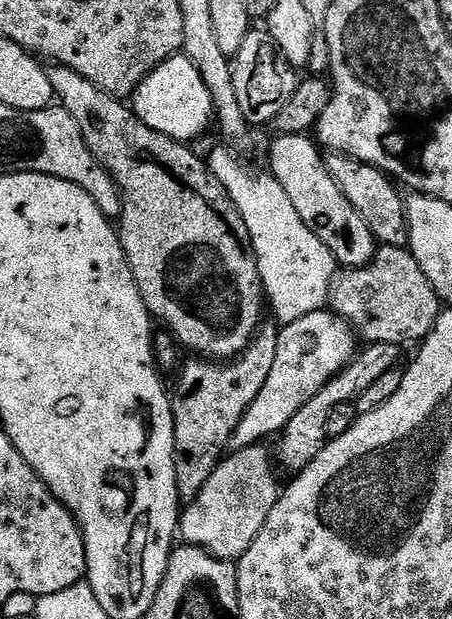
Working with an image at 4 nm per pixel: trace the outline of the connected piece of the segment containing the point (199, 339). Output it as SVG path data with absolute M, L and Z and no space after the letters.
M51 65L47 69L46 75L52 84L61 109L68 111L76 120L76 124L80 124L80 132L84 136L92 156L96 156L98 163L110 173L112 180L122 191L122 217L120 225L117 227L118 239L122 242L122 251L128 260L132 276L140 288L140 296L148 308L151 319L155 323L162 322L158 324L169 330L185 349L187 346L188 349L195 350L198 353L195 355L201 356L203 359L233 360L237 358L239 354L242 354L250 347L255 334L258 333L263 325L264 291L262 277L260 276L260 264L256 260L256 252L252 248L252 236L248 236L248 224L244 224L244 216L240 216L240 212L236 208L232 196L224 188L224 184L220 184L220 180L216 180L216 176L212 176L209 165L203 159L201 162L190 151L191 147L187 143L178 142L174 138L164 136L164 132L156 132L152 128L148 128L148 124L144 124L144 120L137 118L133 109L127 103L126 106L122 103L125 101L121 97L94 86L92 80L84 80L84 76L80 76L80 72L72 72L67 66Z

